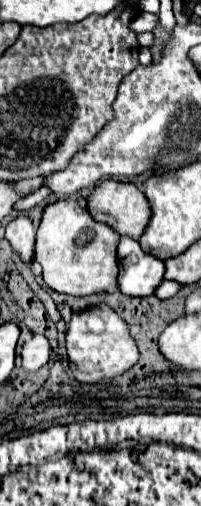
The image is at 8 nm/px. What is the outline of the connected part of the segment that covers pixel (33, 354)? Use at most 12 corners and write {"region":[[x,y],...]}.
{"region":[[44,334],[26,338],[22,368],[36,372],[48,364],[50,344]]}

